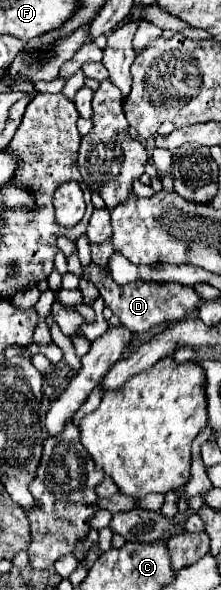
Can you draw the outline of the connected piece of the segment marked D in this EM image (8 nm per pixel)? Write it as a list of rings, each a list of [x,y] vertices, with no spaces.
[[[91,263],[89,267],[85,267],[85,277],[89,277],[101,297],[105,299],[105,305],[123,321],[123,325],[133,331],[133,333],[141,333],[147,331],[149,327],[163,323],[163,321],[179,321],[183,319],[187,313],[191,313],[197,305],[201,305],[201,297],[187,285],[179,285],[179,283],[153,283],[153,281],[133,281],[127,285],[117,285],[101,265]]]

